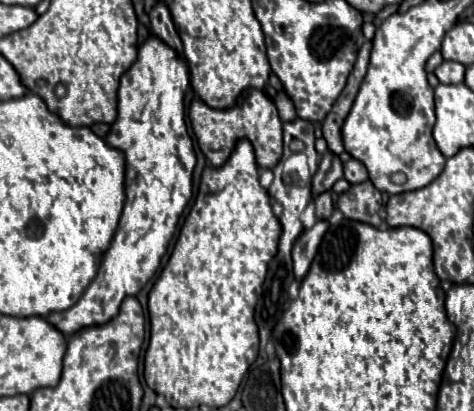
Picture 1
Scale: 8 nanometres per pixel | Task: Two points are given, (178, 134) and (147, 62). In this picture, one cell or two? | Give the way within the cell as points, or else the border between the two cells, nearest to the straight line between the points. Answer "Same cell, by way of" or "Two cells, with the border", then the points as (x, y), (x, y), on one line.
Same cell, by way of (170, 99), (152, 64)

